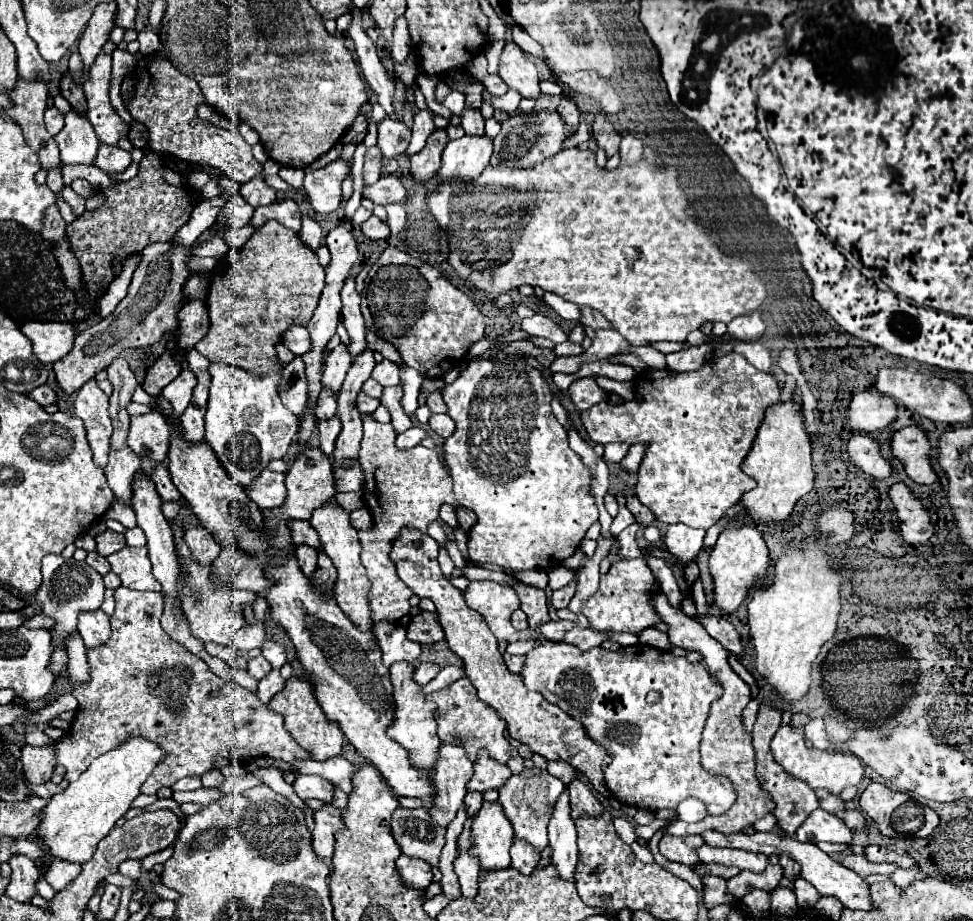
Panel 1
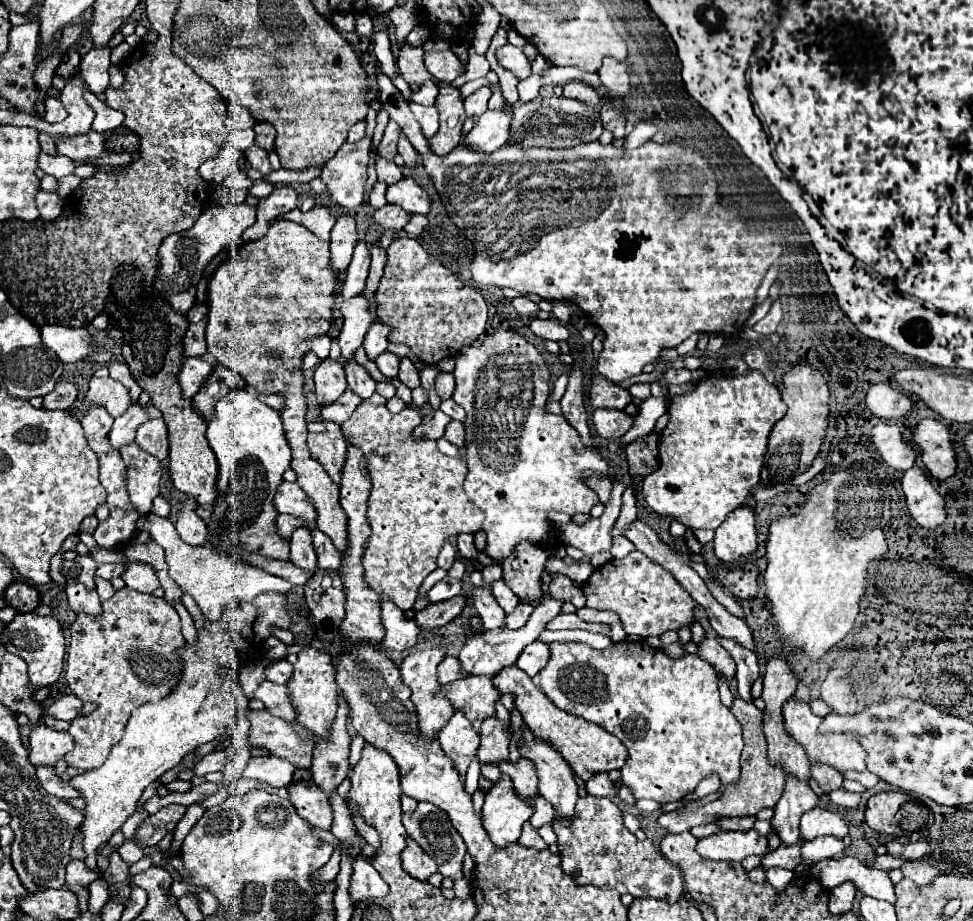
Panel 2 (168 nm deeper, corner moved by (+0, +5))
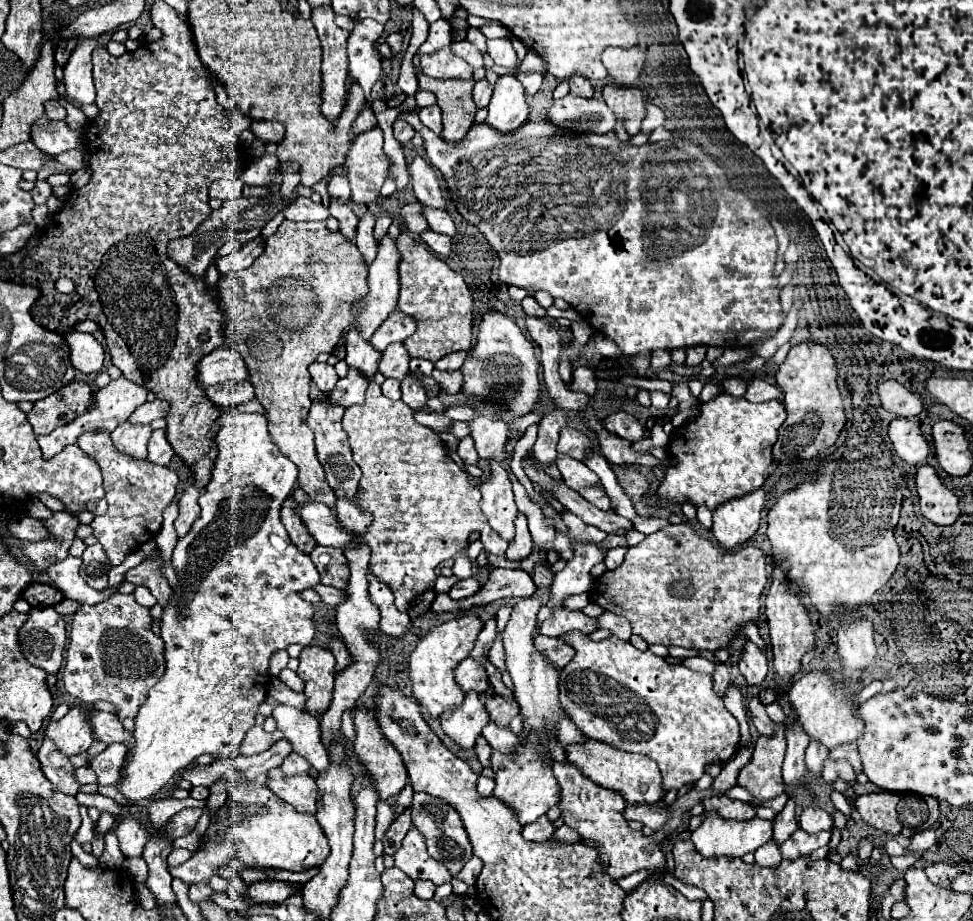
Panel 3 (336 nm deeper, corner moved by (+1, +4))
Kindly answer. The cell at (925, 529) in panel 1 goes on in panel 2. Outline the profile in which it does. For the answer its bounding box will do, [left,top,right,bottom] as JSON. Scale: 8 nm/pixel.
[902,466,946,530]

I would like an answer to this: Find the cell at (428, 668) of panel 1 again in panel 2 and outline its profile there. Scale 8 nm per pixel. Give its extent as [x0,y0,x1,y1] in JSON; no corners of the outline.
[438,656,466,684]

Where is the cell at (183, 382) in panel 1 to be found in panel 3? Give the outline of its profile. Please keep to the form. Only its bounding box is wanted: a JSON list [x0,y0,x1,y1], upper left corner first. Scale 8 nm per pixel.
[199,345,249,387]

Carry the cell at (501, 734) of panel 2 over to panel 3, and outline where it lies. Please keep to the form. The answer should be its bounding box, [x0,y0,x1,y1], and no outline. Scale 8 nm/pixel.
[485,691,519,727]

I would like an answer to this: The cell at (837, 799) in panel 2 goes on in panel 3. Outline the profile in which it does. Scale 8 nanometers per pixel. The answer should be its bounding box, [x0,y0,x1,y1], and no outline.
[821,759,855,783]

